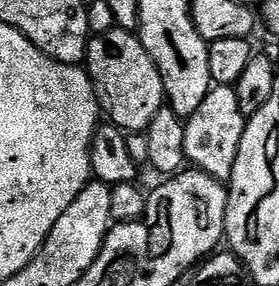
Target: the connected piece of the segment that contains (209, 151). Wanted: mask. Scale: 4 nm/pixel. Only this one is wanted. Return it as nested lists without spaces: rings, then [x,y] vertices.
[[[214,85],[209,95],[199,104],[199,108],[185,123],[185,157],[190,167],[201,170],[207,176],[228,180],[233,175],[235,160],[239,156],[239,148],[243,140],[247,115],[239,108],[239,96],[232,86]]]

